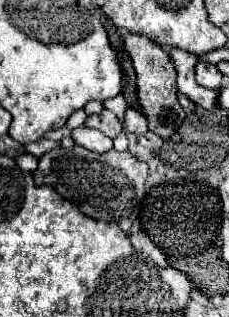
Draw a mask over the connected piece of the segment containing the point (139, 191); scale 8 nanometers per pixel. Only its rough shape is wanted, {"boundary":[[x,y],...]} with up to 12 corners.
{"boundary":[[83,146],[39,158],[51,186],[83,216],[131,234],[147,164]]}

